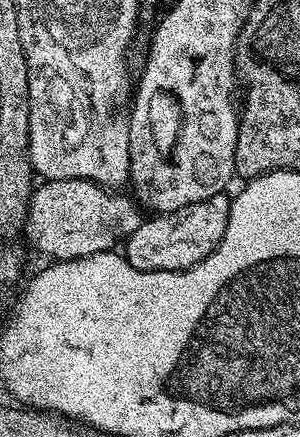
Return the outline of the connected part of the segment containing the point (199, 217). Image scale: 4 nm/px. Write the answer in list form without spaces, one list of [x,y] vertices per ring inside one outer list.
[[[222,193],[183,208],[152,214],[144,218],[134,233],[126,236],[125,258],[138,271],[185,271],[217,249],[221,237],[225,237],[230,208],[231,199]]]

